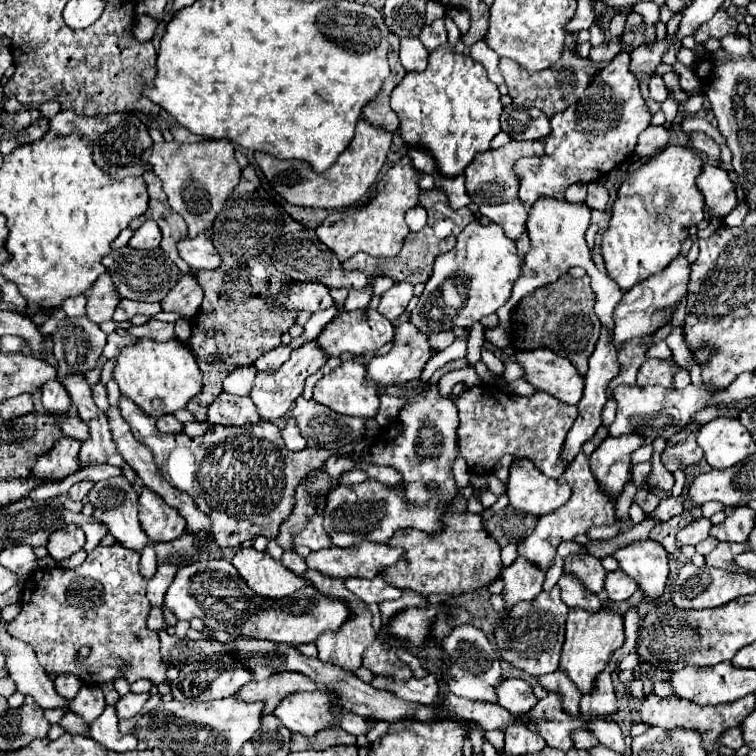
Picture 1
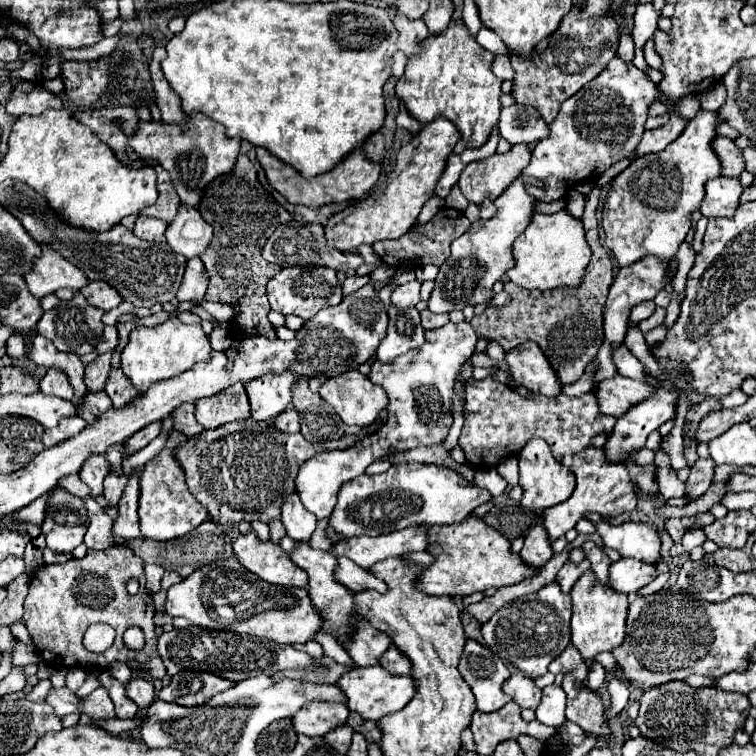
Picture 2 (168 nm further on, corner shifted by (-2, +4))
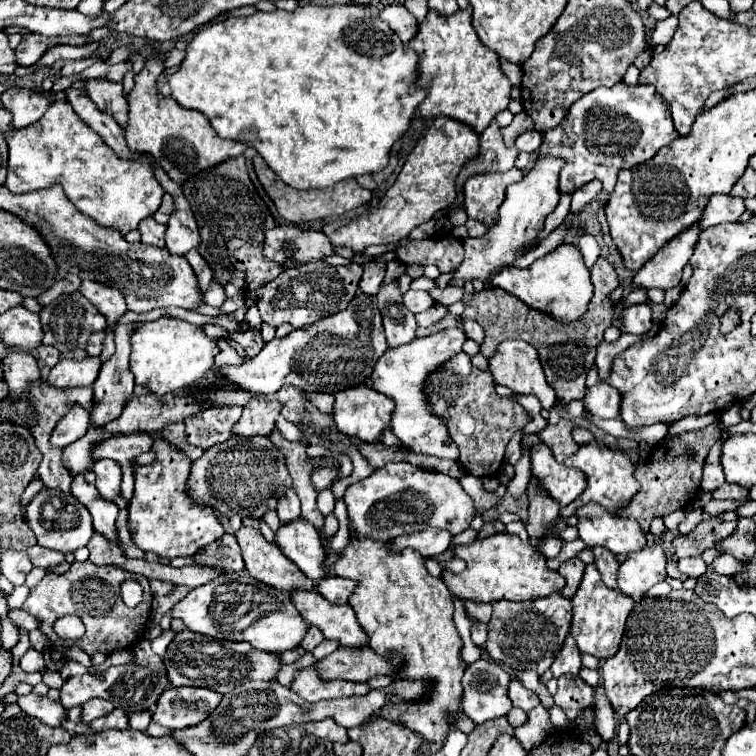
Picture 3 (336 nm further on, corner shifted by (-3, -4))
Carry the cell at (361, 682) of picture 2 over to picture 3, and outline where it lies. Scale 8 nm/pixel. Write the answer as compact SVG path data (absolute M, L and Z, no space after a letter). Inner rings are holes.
M316 665L302 667L294 673L290 689L304 697L306 703L316 703L322 699L340 699L352 695L366 695L370 687L366 683L352 683L352 681L324 681L318 675Z

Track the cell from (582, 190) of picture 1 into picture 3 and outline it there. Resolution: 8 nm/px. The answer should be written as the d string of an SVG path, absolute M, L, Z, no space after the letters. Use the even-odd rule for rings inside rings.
M582 231L578 239L580 239L580 253L582 253L582 257L584 257L584 263L586 263L588 269L590 269L590 267L596 263L598 255L600 255L600 247L598 247L596 239L594 239L592 235L588 235L586 231Z

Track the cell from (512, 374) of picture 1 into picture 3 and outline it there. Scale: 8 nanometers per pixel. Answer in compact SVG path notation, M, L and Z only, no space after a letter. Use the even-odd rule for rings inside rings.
M464 319L464 321L462 321L462 329L464 329L464 333L466 333L468 339L472 339L472 341L476 341L476 343L482 343L484 331L482 331L482 327L480 327L476 321Z

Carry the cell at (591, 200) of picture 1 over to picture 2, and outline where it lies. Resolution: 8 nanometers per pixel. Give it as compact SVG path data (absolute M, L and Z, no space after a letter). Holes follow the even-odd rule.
M593 185L587 195L587 205L583 213L587 243L593 251L593 257L591 257L591 263L587 265L587 273L579 283L579 287L527 291L509 281L505 283L505 291L511 295L511 303L499 309L489 305L479 317L475 315L471 321L479 337L487 341L491 339L497 341L505 351L515 349L519 341L535 341L551 361L563 385L575 383L585 373L587 363L595 357L603 341L603 305L607 299L609 285L613 283L613 265L611 265L609 253L599 243L597 217L595 217L599 197L601 197L601 187Z

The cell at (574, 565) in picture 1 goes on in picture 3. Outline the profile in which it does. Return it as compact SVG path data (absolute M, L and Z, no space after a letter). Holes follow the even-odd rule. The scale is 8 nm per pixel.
M594 547L592 551L594 551L594 563L596 563L596 567L598 567L600 575L602 575L602 581L610 589L616 587L616 577L618 577L618 567L620 567L616 555L612 551L604 549L604 547Z

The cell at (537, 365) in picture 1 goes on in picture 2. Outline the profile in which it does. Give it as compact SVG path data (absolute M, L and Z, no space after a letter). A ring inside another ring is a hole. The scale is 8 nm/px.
M527 341L511 349L505 355L505 361L509 363L513 379L525 389L533 393L541 393L545 397L561 395L563 385L559 385L559 377L555 377L555 369L551 369L551 363L547 361L539 345L535 345L533 341Z

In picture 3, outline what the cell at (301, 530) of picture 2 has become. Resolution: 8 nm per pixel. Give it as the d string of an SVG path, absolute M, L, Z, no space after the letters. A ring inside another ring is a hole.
M288 489L284 497L278 501L278 517L282 523L290 523L300 517L300 499L296 497L294 489Z

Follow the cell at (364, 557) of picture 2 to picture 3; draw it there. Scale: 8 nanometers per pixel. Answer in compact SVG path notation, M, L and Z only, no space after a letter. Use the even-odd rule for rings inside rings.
M424 529L420 533L396 537L392 541L392 551L400 551L404 547L412 547L422 557L432 557L432 555L444 553L450 547L450 541L452 541L452 535L446 529Z

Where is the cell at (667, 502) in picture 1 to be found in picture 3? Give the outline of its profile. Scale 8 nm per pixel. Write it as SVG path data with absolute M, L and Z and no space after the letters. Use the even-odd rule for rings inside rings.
M714 443L712 449L710 449L710 455L704 463L704 477L702 477L702 489L704 491L714 491L718 489L720 485L724 485L724 475L722 475L722 469L720 469L720 449L722 449L722 443Z

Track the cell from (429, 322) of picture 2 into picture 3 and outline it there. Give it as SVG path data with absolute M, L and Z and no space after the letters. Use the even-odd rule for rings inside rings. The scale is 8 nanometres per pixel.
M434 305L432 309L428 309L428 311L424 311L424 313L418 313L418 315L416 315L416 323L418 323L420 327L430 327L430 325L434 325L436 321L440 321L446 313L448 313L446 307Z

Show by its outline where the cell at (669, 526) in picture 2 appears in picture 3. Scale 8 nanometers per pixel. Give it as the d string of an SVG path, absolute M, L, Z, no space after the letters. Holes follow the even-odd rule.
M708 519L702 521L692 533L688 535L678 535L674 539L674 549L676 557L700 557L706 549L714 547L718 541L726 539L734 531L736 523L734 521L722 521L722 519Z

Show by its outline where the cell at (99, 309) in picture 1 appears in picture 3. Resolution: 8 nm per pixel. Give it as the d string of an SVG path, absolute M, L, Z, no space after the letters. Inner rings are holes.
M82 281L80 293L106 317L108 329L116 325L116 319L124 315L128 309L124 305L124 295L110 285L96 285L96 281Z

